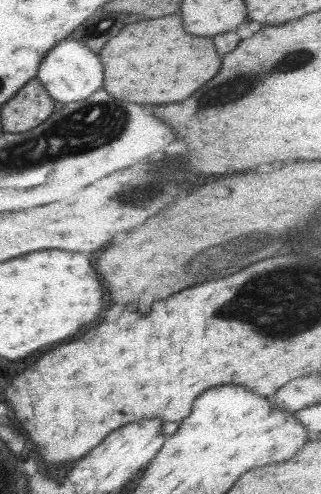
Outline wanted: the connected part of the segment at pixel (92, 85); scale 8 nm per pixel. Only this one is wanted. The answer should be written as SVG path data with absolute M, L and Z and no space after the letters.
M69 37L69 39L59 41L59 45L55 45L53 49L49 49L49 53L45 55L45 59L39 65L35 79L45 87L45 91L53 101L73 103L73 101L87 99L93 91L97 91L101 87L103 67L99 63L99 59L83 43L73 41Z

